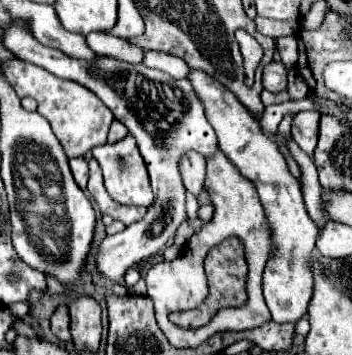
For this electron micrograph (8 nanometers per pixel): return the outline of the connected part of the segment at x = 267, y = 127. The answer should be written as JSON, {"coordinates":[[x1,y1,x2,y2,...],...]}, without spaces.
{"coordinates":[[306,96,306,98,302,98,302,100,290,98,288,102,266,106,264,116,262,116,262,120,260,120,260,126,262,126,262,130,264,130,268,136,274,136,280,120,282,120,286,114,290,114,290,112,294,114,294,112,300,112,300,110,320,110,320,104,318,104,312,96]]}

